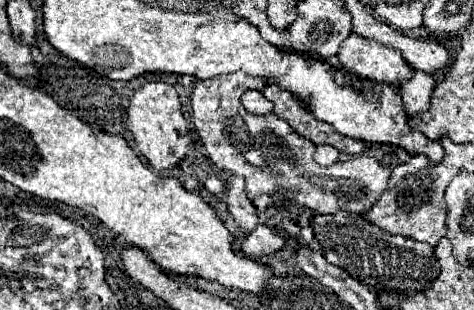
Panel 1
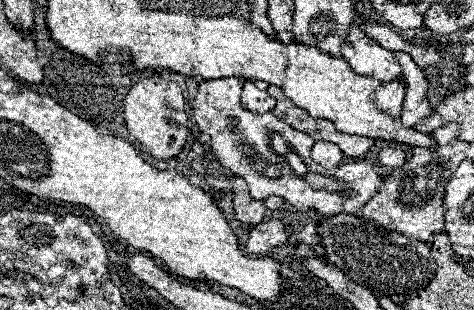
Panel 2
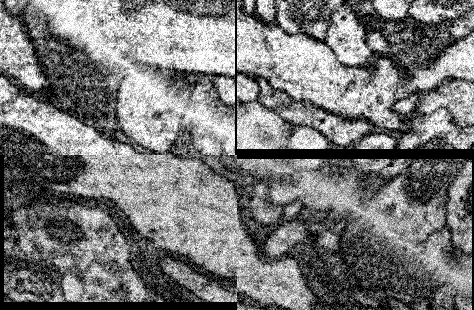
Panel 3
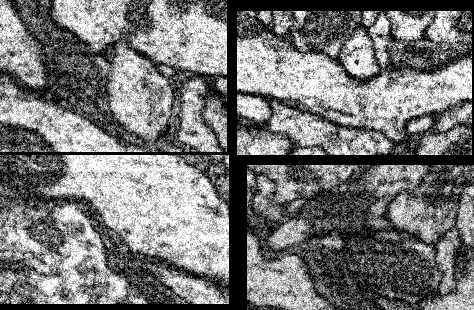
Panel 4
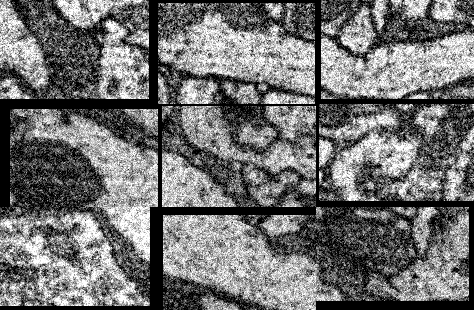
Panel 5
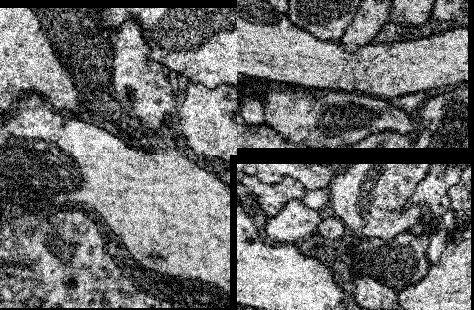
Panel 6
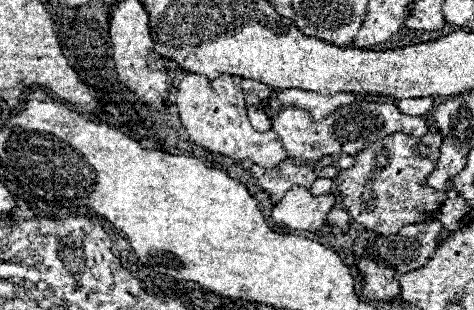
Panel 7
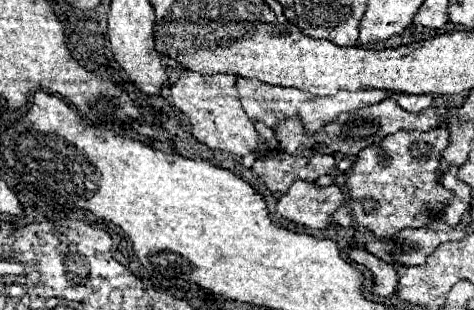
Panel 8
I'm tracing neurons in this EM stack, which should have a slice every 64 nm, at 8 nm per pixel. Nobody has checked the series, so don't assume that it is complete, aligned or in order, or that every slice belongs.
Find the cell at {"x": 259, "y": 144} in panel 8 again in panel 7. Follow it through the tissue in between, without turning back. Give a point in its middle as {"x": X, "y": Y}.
{"x": 213, "y": 111}

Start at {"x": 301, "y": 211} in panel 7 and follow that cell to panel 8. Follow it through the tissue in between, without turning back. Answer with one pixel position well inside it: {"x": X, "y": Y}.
{"x": 307, "y": 206}

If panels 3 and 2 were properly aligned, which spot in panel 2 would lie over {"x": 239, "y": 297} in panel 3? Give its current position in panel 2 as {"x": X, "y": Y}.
{"x": 226, "y": 290}

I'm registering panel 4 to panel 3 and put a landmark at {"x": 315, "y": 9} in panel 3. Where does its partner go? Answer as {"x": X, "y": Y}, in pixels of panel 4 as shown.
{"x": 329, "y": 31}

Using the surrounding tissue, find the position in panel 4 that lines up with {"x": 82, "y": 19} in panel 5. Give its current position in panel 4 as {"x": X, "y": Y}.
{"x": 89, "y": 25}

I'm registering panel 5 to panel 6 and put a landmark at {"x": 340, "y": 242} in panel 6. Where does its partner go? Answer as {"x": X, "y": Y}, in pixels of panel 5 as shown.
{"x": 329, "y": 219}

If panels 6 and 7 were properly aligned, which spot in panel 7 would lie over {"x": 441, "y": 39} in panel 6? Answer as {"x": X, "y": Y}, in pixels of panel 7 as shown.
{"x": 447, "y": 46}

